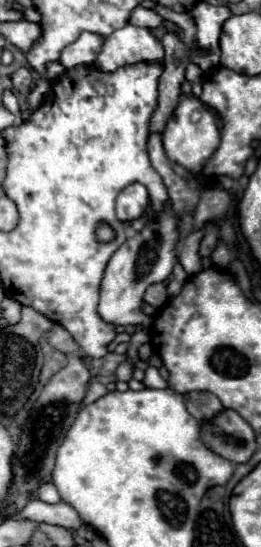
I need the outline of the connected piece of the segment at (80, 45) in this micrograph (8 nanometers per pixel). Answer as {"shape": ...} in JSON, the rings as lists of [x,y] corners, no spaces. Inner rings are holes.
{"shape":[[[84,32],[80,34],[80,38],[76,42],[72,42],[70,46],[66,46],[60,54],[60,64],[68,70],[68,68],[76,68],[76,64],[92,64],[96,60],[96,54],[102,46],[102,36]]]}

